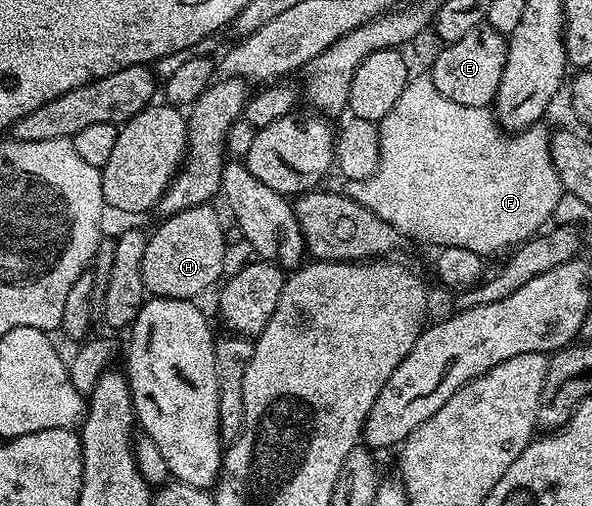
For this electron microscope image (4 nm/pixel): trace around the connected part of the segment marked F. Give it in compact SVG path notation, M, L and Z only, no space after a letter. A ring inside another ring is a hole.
M432 77L410 78L408 84L403 88L403 93L399 95L399 101L391 107L391 112L387 112L387 116L383 116L383 120L378 125L379 160L374 174L367 179L350 181L347 193L359 204L371 208L371 212L375 212L375 216L379 216L379 220L387 220L387 224L391 224L391 228L398 230L406 239L415 238L419 242L430 242L433 248L442 246L471 248L471 252L482 256L497 254L500 250L505 249L508 251L510 248L520 246L528 238L532 238L552 219L556 205L563 193L559 172L555 172L555 164L551 160L551 148L549 147L551 134L548 129L545 131L543 127L544 125L538 124L529 126L525 130L507 131L498 122L496 113L489 106L455 104L455 100L447 100L447 96L443 96L443 92L439 92L439 88L435 88Z

